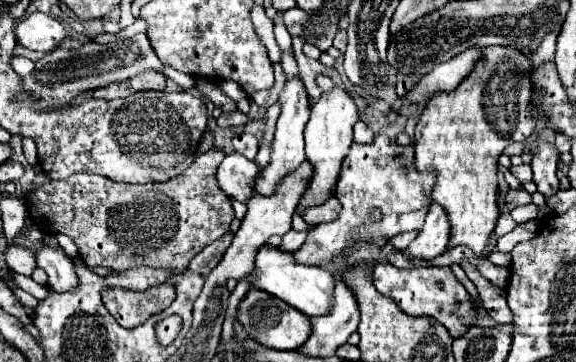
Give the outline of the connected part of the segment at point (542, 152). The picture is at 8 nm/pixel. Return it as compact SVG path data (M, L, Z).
M542 143L536 147L534 151L534 159L532 159L532 171L534 171L534 183L538 187L538 191L544 197L552 197L558 191L558 177L556 177L556 163L558 163L560 153L556 151L554 145L550 143Z

